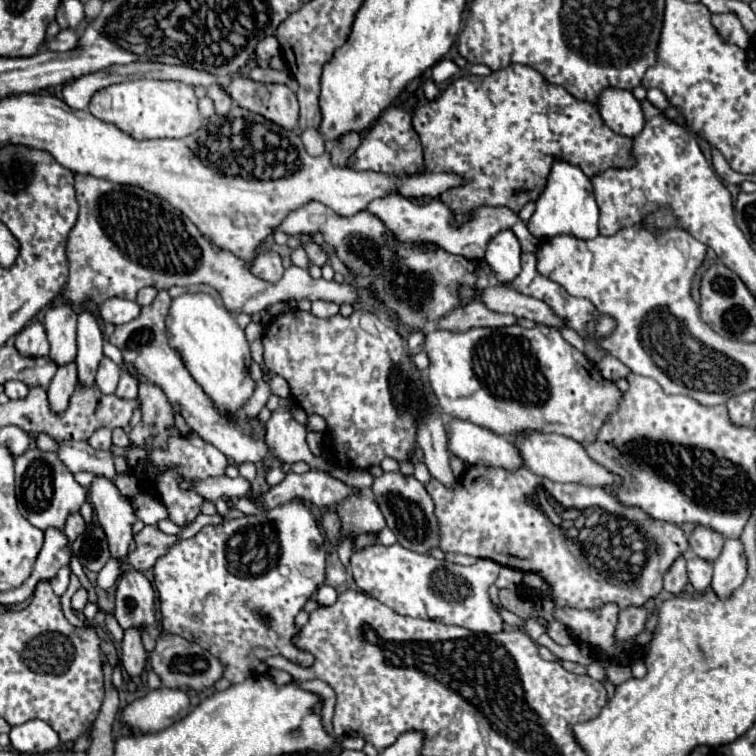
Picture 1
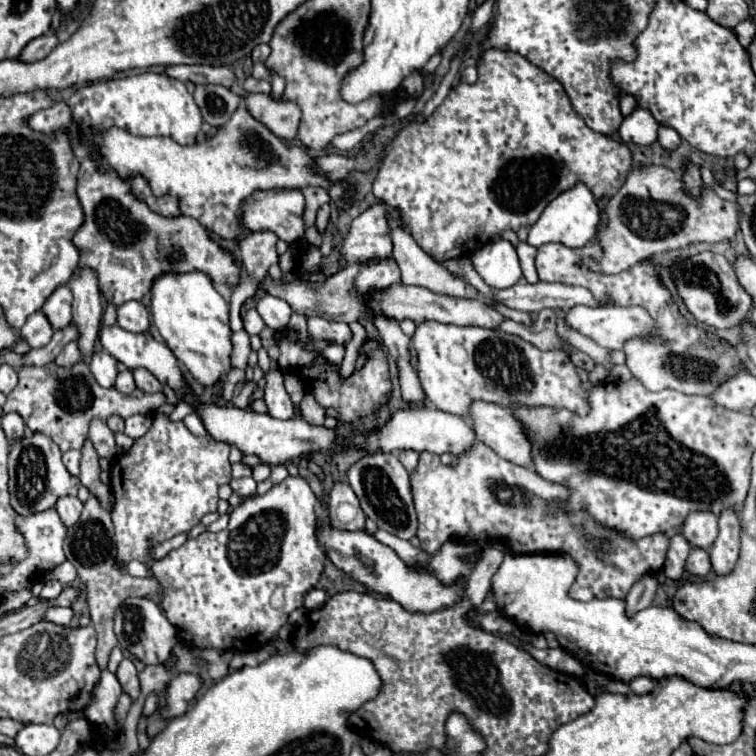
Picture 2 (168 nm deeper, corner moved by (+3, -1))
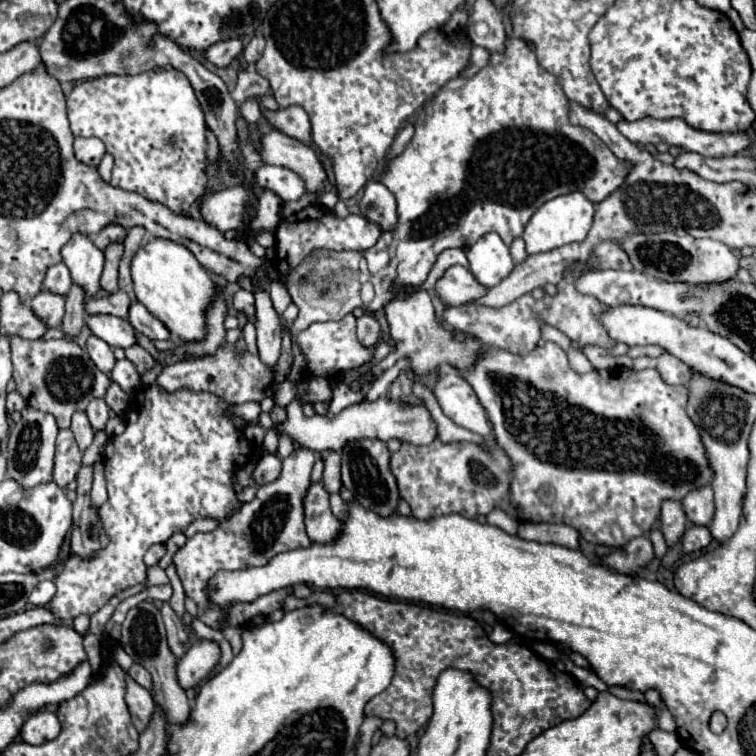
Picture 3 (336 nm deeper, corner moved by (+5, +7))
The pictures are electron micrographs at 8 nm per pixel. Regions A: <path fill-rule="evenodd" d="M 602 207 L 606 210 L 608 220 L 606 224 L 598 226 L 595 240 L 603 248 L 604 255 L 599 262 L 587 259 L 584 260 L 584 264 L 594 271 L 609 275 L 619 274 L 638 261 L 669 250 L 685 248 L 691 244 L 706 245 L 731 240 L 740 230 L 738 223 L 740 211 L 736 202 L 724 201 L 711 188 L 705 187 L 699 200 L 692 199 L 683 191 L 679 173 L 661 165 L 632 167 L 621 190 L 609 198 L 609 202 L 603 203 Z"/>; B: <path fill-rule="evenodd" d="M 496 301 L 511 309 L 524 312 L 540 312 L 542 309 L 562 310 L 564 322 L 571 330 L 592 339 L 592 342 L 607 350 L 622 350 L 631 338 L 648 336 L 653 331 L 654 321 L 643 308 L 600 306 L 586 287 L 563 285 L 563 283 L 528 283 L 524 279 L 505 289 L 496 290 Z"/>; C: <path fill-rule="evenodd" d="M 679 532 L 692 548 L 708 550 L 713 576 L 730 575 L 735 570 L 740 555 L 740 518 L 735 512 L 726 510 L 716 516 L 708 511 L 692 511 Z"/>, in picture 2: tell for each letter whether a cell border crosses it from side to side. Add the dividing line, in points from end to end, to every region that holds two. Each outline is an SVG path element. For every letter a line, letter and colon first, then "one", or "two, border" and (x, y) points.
A: one
B: two, border (599, 306), (575, 303), (565, 312)
C: two, border (718, 516), (717, 535), (708, 549)

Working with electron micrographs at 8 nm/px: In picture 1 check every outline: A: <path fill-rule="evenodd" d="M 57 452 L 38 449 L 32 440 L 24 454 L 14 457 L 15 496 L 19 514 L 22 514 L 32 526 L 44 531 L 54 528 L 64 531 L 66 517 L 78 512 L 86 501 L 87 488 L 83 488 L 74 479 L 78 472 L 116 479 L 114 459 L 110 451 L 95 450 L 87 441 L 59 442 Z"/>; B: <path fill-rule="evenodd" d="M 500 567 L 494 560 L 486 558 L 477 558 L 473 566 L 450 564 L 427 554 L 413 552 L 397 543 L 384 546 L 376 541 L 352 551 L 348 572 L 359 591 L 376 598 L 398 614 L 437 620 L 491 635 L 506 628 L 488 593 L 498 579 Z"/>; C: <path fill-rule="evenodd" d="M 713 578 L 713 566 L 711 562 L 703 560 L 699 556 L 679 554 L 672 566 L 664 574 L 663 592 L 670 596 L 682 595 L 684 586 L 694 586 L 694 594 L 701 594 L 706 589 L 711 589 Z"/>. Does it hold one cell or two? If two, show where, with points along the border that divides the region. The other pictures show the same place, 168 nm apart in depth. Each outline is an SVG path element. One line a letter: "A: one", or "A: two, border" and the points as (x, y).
A: two, border (57, 452), (57, 456), (62, 464), (73, 475)
B: one
C: two, border (687, 556), (686, 573), (690, 585)

